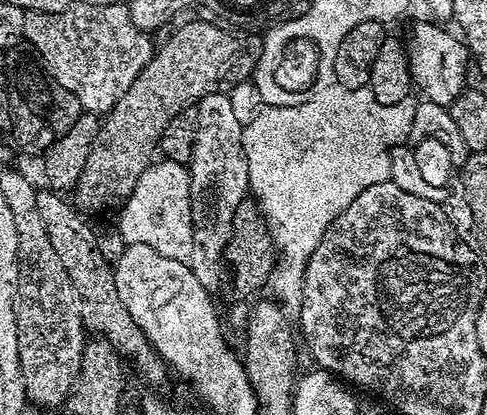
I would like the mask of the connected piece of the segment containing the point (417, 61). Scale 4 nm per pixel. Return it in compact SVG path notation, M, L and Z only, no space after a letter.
M438 22L415 23L411 27L411 36L406 36L405 46L407 48L407 60L409 61L409 73L411 74L412 84L417 88L424 100L429 103L436 103L445 108L450 108L451 102L460 95L468 86L467 83L467 63L469 67L469 52L467 44L454 30L446 31L446 26Z

